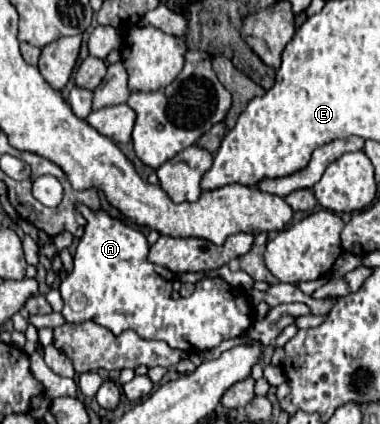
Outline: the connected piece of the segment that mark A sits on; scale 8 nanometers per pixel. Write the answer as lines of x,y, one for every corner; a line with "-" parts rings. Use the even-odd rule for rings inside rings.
77,204
77,210
87,220
85,232
73,256
75,268
61,282
59,290
65,302
61,314
67,322
81,324
93,320
113,334
131,328
145,340
163,340
171,348
185,352
205,352
219,346
223,340
243,336
255,320
255,308
247,294
241,294
223,278
203,278
195,284
195,292
187,298
173,299
174,274
147,260
147,238
109,216
105,210
91,210

